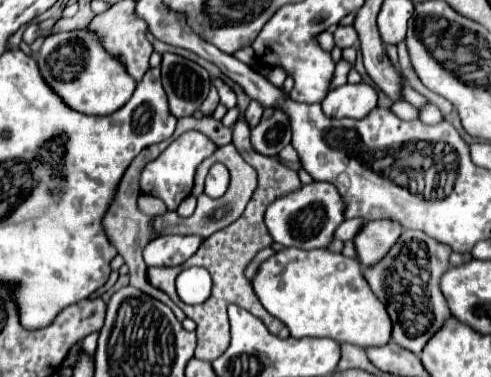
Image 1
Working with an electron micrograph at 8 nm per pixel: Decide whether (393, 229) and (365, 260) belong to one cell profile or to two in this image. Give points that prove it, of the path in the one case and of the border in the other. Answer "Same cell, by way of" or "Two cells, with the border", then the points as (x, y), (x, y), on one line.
Same cell, by way of (383, 247)

